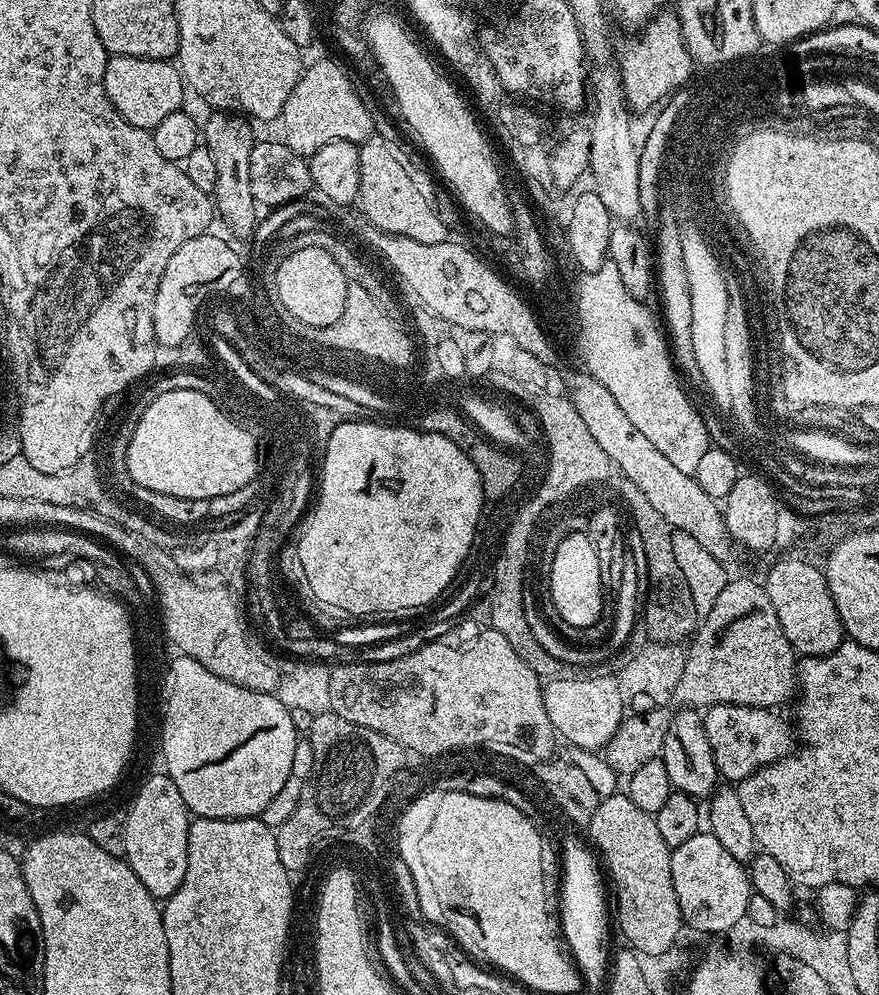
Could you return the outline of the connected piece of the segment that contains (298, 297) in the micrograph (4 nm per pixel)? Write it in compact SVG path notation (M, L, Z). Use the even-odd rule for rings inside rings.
M310 248L290 253L278 266L275 280L278 303L294 318L298 318L303 327L321 328L330 326L330 322L338 322L342 306L346 306L350 281L338 262L334 262L330 254L326 254L326 250Z

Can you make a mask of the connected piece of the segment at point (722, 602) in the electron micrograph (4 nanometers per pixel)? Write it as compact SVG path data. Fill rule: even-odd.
M729 579L710 614L701 619L691 642L672 694L671 703L675 707L736 704L778 708L797 693L798 656L783 633L770 596L759 579Z

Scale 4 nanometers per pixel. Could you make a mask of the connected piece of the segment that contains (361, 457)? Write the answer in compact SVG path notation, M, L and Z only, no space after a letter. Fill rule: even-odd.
M339 428L332 436L332 452L328 451L328 472L318 477L318 495L306 523L299 529L296 556L304 571L307 591L313 592L322 602L342 606L353 618L372 616L375 612L396 612L399 608L424 608L436 600L448 588L451 580L457 579L460 566L471 548L472 540L480 524L480 511L484 502L484 491L478 470L466 454L450 438L440 436L416 436L416 432L404 432L392 428Z

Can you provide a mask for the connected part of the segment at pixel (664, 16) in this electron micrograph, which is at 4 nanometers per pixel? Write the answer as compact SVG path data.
M661 10L649 20L645 28L639 29L618 52L620 81L624 87L624 99L629 109L652 108L665 98L671 97L675 88L680 88L694 76L694 61L684 45L680 29L680 17L672 10Z

